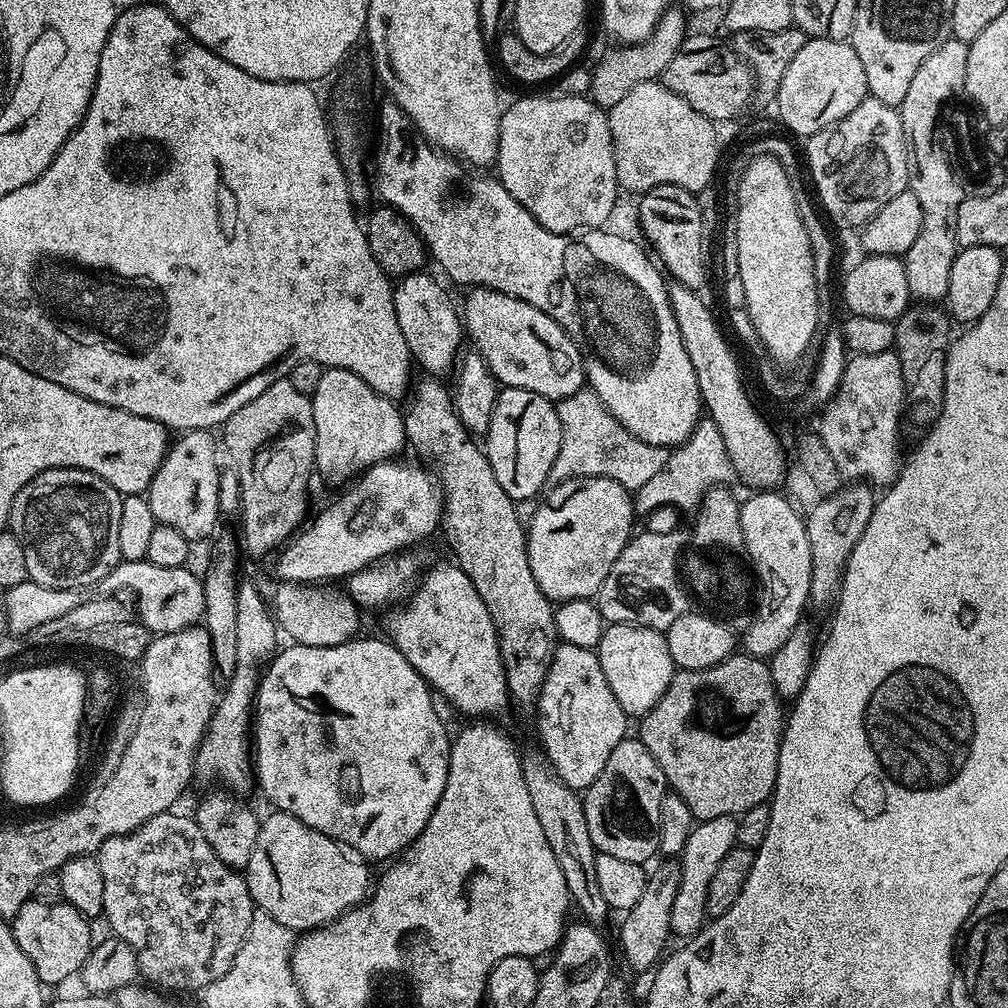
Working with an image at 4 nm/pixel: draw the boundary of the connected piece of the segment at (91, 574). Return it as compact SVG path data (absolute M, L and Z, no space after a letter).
M51 468L40 472L18 494L8 515L10 530L22 542L26 554L28 578L51 588L85 590L99 585L117 564L121 563L118 550L118 517L122 515L122 493L114 490L102 478L81 468Z

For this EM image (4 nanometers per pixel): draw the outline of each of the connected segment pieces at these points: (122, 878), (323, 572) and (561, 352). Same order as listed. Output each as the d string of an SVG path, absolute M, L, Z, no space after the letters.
M169 810L158 814L154 818L150 818L150 822L138 826L138 830L107 840L100 847L98 853L102 878L104 879L103 919L105 921L108 920L109 926L112 927L111 935L115 939L126 942L134 950L139 975L143 979L145 976L146 979L144 980L152 988L163 990L168 994L196 991L196 993L199 993L201 990L207 988L212 981L222 978L222 974L226 974L226 970L230 970L230 966L234 962L234 958L246 938L246 930L250 930L250 922L252 921L252 913L254 911L252 895L248 889L247 879L237 869L226 866L226 862L222 862L222 858L218 858L218 854L214 854L214 850L210 847L210 842L206 842L202 830L197 826L195 819L191 815L179 816L178 813L179 811Z
M395 459L383 460L380 464L372 464L365 468L355 481L357 484L341 500L336 500L329 508L322 509L320 517L312 525L309 523L279 549L275 559L277 558L276 572L281 581L315 586L322 582L319 580L343 581L358 570L378 563L379 560L411 549L419 540L426 539L432 531L440 528L442 489L437 477L429 469L428 473L416 464L396 463L400 462Z
M474 288L467 293L468 301L462 304L462 328L473 340L475 351L488 363L488 368L497 381L506 388L534 390L547 400L557 402L583 389L586 384L584 375L584 355L580 347L573 342L570 334L550 318L542 310L530 306L530 302L522 302L510 294L502 294L493 288Z

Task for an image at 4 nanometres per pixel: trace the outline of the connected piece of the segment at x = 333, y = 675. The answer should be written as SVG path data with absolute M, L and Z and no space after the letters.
M353 638L346 641L345 644L338 646L306 646L292 642L288 644L289 648L281 647L279 651L271 657L270 663L263 669L260 678L260 687L256 690L256 699L254 701L254 780L257 785L260 783L260 788L264 791L265 798L272 803L271 807L273 809L281 812L288 812L294 818L298 818L302 821L306 826L310 826L314 830L326 834L329 838L336 841L337 844L343 846L345 849L351 850L357 857L363 858L365 861L373 862L372 860L388 859L388 861L391 861L393 858L399 857L401 853L407 849L408 845L414 843L426 830L426 822L430 822L430 814L434 814L434 806L438 806L438 798L442 798L442 790L446 790L446 774L450 766L452 740L450 739L450 732L448 736L447 730L444 729L447 728L445 721L440 720L438 715L434 712L434 704L432 702L434 693L432 689L429 688L427 682L420 677L418 670L414 670L414 666L410 666L410 662L406 662L404 655L402 655L387 639L360 639L361 638Z

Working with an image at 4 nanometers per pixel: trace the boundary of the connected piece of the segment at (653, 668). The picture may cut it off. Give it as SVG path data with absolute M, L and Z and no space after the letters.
M608 624L600 636L598 655L614 698L632 718L644 717L657 704L674 675L667 635L641 624Z

